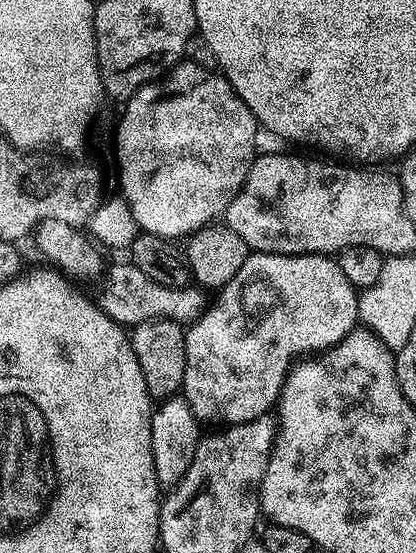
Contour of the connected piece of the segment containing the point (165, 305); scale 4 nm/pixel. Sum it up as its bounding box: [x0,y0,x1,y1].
[97,260,205,328]

